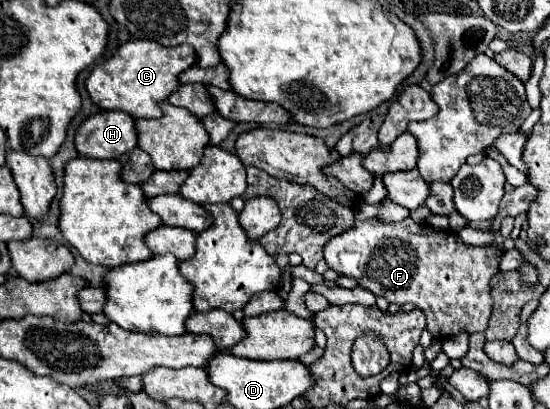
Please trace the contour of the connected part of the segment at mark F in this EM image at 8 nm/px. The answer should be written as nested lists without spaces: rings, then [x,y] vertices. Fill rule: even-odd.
[[[376,219],[356,221],[354,227],[330,239],[324,247],[324,261],[342,277],[352,277],[360,287],[368,289],[376,297],[388,299],[388,303],[412,303],[426,315],[426,329],[436,341],[442,341],[460,331],[482,333],[488,327],[492,297],[490,279],[498,273],[500,251],[496,247],[472,247],[462,243],[456,233],[438,231],[430,225],[418,225],[412,219],[400,223],[382,223]]]

